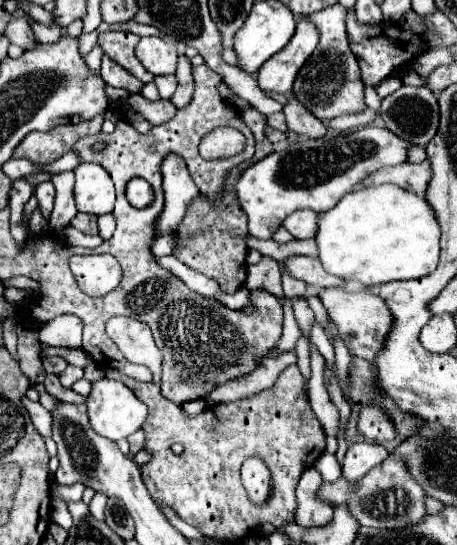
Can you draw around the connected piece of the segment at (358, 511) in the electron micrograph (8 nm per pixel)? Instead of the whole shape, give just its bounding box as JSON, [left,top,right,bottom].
[318,456,424,528]

